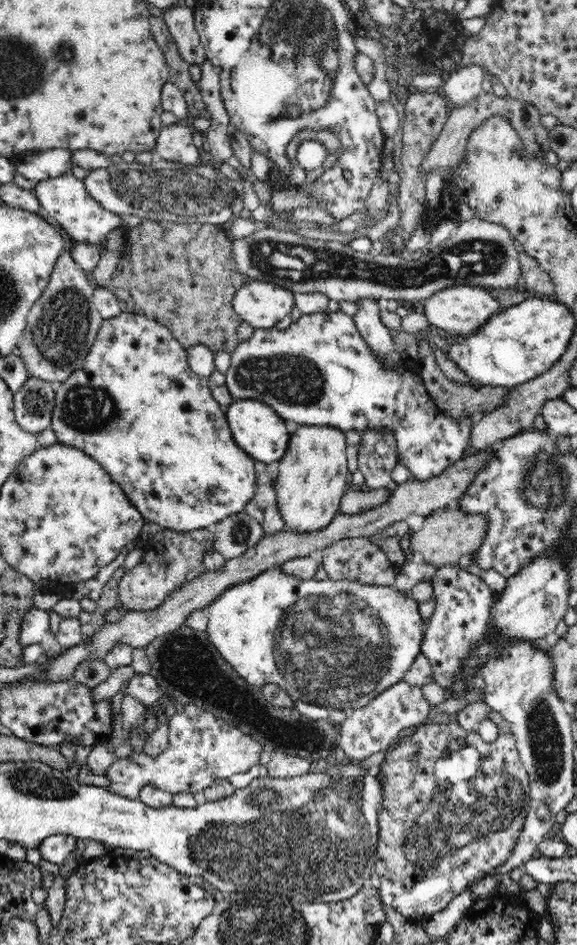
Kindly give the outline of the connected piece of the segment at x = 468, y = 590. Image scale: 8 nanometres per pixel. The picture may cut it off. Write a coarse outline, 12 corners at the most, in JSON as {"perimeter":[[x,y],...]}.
{"perimeter":[[458,563],[438,567],[422,653],[451,683],[485,637],[496,592]]}

